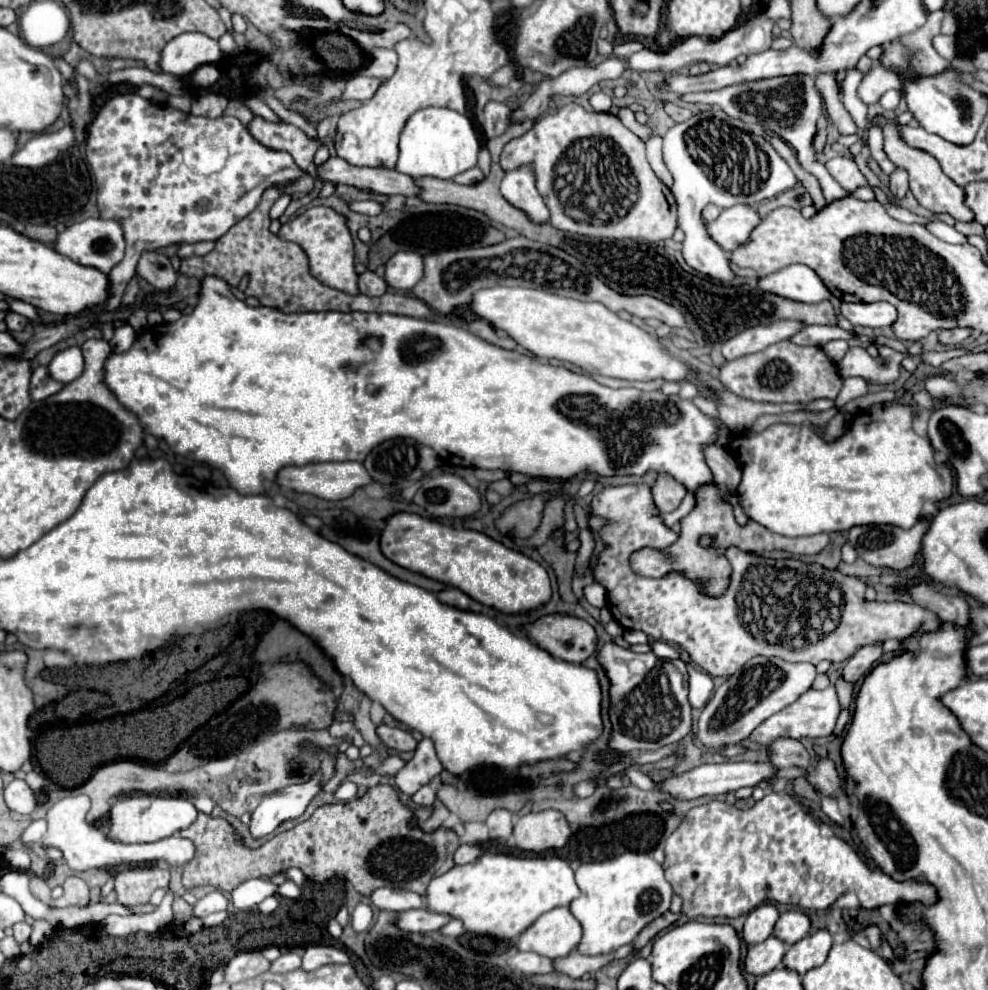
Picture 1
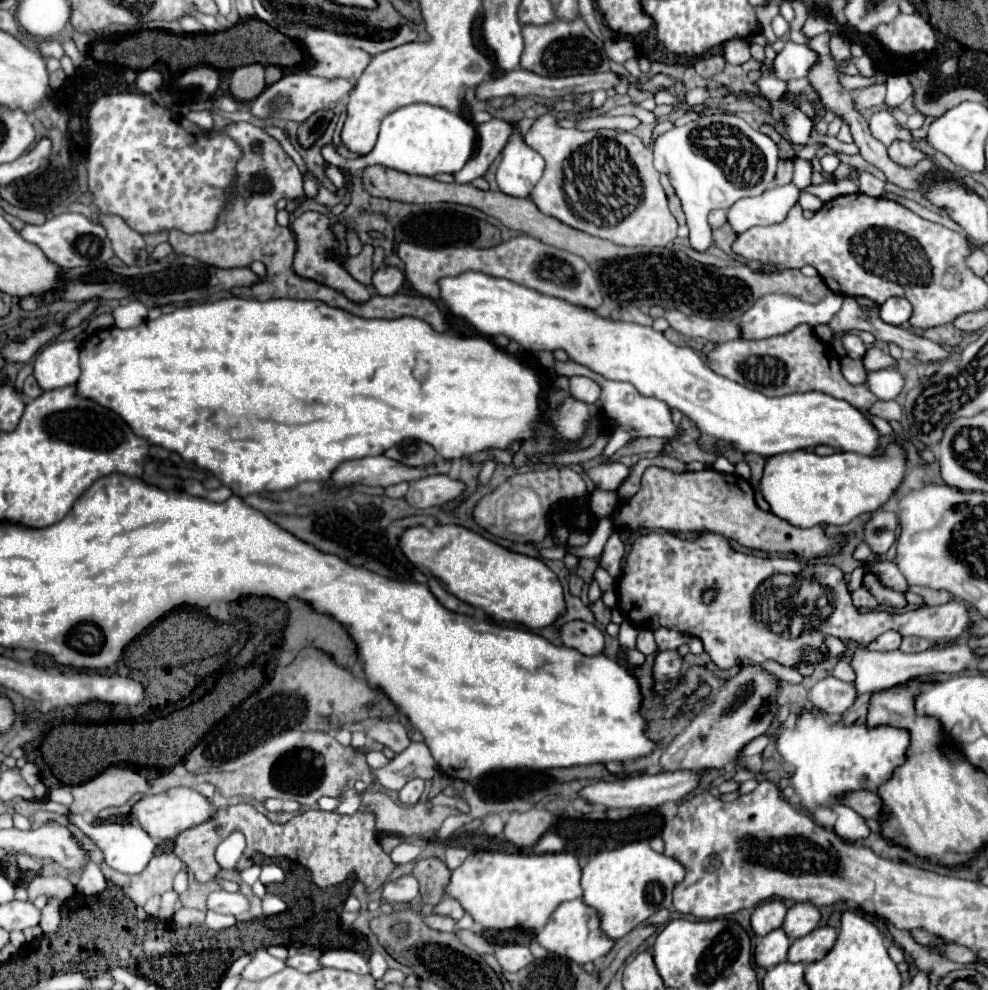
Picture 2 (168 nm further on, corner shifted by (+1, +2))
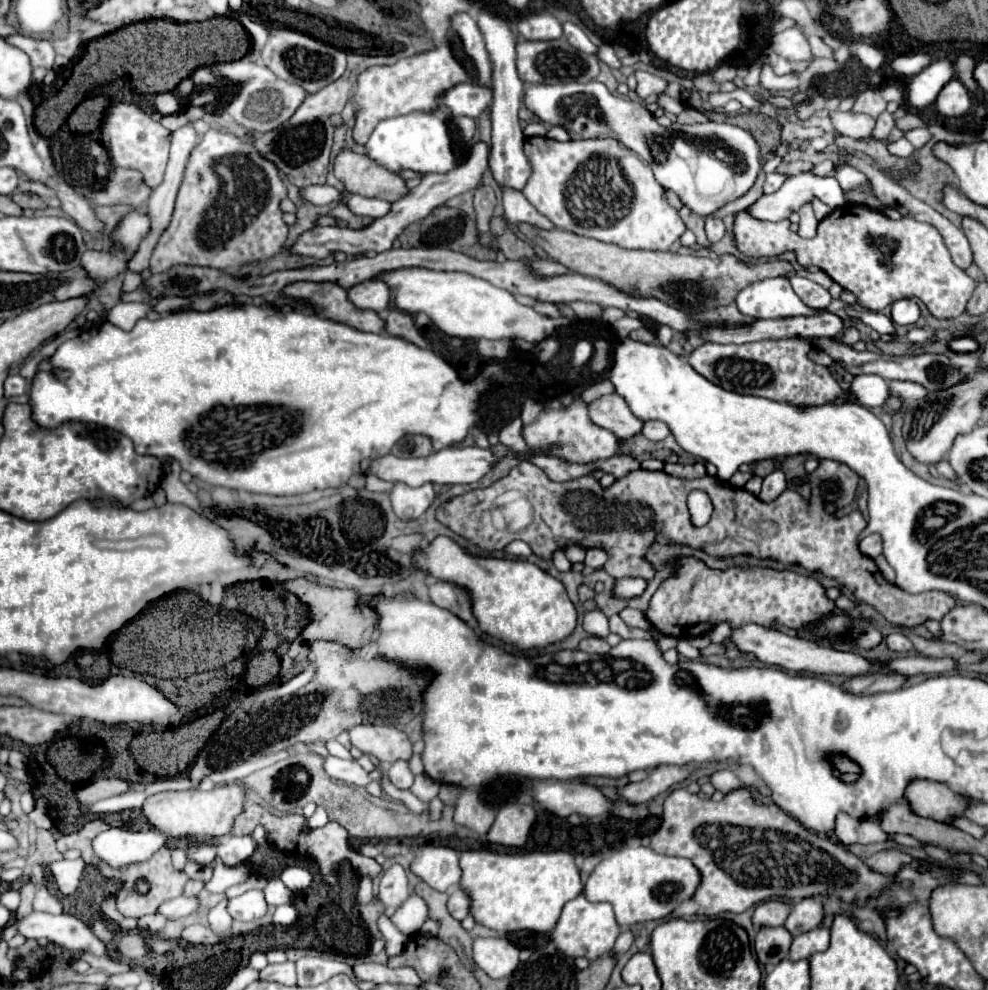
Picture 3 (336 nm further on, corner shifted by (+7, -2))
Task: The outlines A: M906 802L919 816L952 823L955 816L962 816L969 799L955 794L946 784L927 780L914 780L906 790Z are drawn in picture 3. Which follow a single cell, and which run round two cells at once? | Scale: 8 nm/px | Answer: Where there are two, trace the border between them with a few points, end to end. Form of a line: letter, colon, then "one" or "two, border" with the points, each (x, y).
A: one

